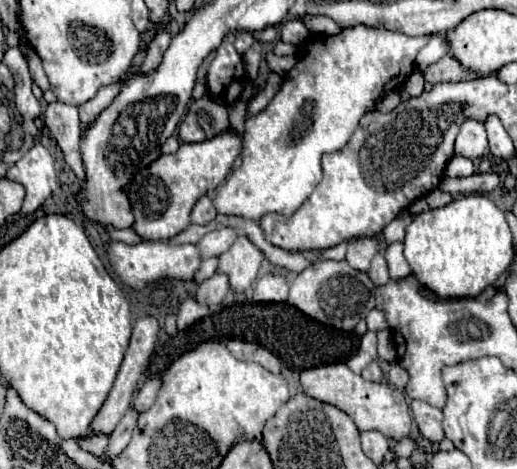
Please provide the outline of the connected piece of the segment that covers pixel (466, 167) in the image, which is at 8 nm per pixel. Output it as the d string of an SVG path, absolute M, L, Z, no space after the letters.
M455 155L445 167L445 177L469 177L475 173L475 165L471 159Z

